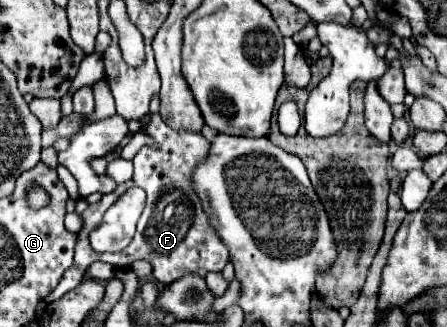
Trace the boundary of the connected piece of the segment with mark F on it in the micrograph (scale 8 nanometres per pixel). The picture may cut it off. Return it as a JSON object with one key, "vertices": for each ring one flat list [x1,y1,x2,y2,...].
{"vertices":[[157,112,149,114,149,122,143,130,151,140,155,140,155,144,159,148,143,146,133,158,135,172,127,186,141,186,147,192,145,210,137,224,137,234,133,238,133,242,121,252,105,252,105,254,99,254,89,246,89,232,93,230,93,226,99,226,99,222,103,220,103,212,121,196,121,192,125,192,125,188,119,184,111,194,105,194,99,202,89,206,91,210,85,212,85,216,89,216,89,218,85,220,85,228,77,236,75,264,61,278,59,286,45,298,47,302,59,300,65,292,73,290,81,282,83,272,95,260,113,264,115,268,131,266,135,260,141,260,141,258,149,260,153,266,153,274,155,274,157,282,161,282,161,284,169,284,189,272,205,276,211,270,215,270,215,272,223,270,223,266,229,258,229,252,223,246,221,238,215,234,215,230,211,230,211,222,199,202,199,196,195,194,195,188,191,186,191,174,193,174,195,166,199,162,203,162,203,158,207,158,207,154,209,154,209,142,203,138,203,134,171,130,159,118]]}

